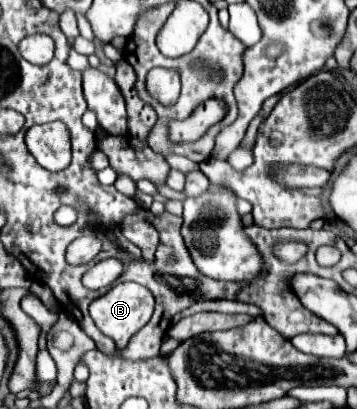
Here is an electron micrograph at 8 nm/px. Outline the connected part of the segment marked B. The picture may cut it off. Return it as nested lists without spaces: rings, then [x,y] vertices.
[[[123,282],[123,284],[115,284],[105,296],[101,296],[99,300],[95,300],[89,306],[91,318],[97,324],[97,328],[101,328],[103,334],[107,334],[115,340],[117,352],[121,348],[127,346],[127,340],[133,332],[137,332],[141,326],[145,326],[145,322],[151,318],[153,314],[153,294],[149,290],[145,290],[141,284],[135,282]]]

